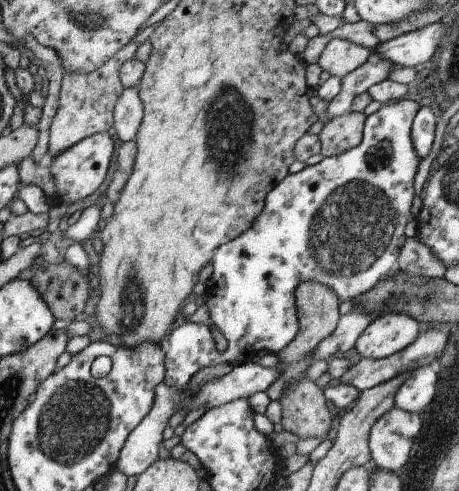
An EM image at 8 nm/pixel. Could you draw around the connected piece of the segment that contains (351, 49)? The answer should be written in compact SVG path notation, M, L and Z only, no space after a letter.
M331 38L322 50L317 64L330 76L341 78L362 65L370 52L368 48L353 44L348 40Z

